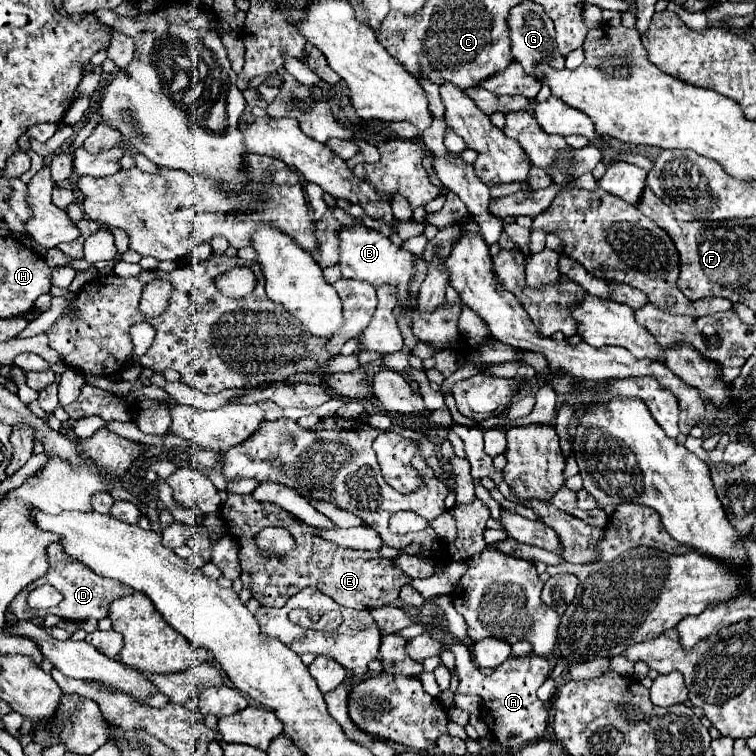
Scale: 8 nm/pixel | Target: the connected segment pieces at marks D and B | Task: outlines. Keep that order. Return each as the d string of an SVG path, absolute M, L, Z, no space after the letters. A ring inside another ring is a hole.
M57 542L47 546L47 556L49 556L49 570L47 570L47 574L41 576L39 580L35 580L33 584L25 586L21 590L21 594L17 594L13 598L13 602L9 604L9 610L19 620L31 620L33 616L45 618L49 614L56 615L63 618L63 620L73 620L73 622L81 622L81 620L87 620L87 618L101 620L101 618L105 618L109 614L109 606L111 606L111 602L115 598L133 594L133 588L125 588L123 584L117 584L117 580L111 580L111 578L105 578L105 576L97 576L93 570L85 568L83 564L77 564L75 560L69 560L69 556L65 556L65 552L61 552L61 546ZM41 584L55 586L63 594L63 601L49 609L35 610L35 608L29 608L27 606L27 594L31 590L35 590L37 586L41 586Z
M351 224L339 230L339 268L343 278L367 280L375 288L383 282L391 282L397 286L397 300L403 300L407 296L407 282L413 278L413 254L365 224Z

